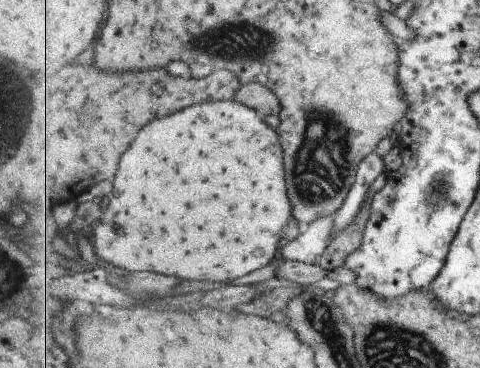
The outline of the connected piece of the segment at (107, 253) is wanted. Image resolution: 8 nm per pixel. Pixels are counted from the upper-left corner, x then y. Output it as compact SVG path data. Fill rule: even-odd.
M236 99L194 105L147 125L131 151L123 155L112 186L107 217L103 215L101 225L94 229L93 250L97 258L133 273L155 271L195 281L245 277L273 261L283 229L293 215L281 139L255 109ZM217 269L227 271L227 275L209 275Z

